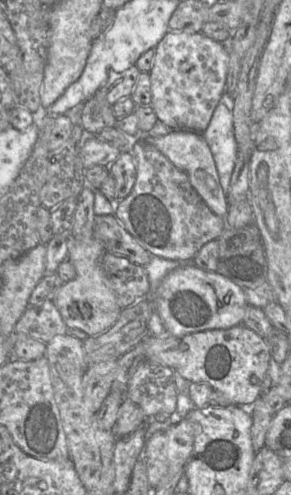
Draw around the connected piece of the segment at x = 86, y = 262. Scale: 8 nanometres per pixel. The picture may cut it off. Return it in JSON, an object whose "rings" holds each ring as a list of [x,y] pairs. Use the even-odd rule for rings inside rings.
{"rings":[[[92,237],[88,240],[68,239],[67,260],[75,267],[76,277],[65,282],[54,295],[53,302],[68,328],[80,329],[94,336],[110,328],[118,319],[121,307],[110,288],[110,283],[100,266],[100,258],[105,253],[103,244]]]}

